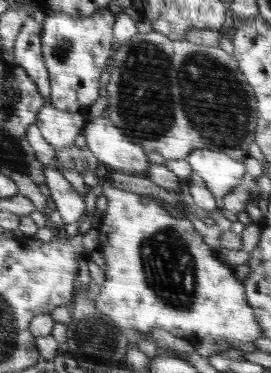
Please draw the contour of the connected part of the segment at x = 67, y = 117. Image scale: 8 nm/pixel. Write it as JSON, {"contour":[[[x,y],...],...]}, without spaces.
{"contour":[[[45,103],[37,115],[37,125],[41,136],[55,150],[65,149],[74,144],[87,123],[85,114],[67,113]]]}

